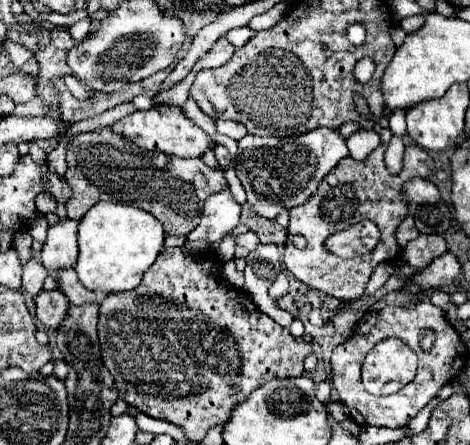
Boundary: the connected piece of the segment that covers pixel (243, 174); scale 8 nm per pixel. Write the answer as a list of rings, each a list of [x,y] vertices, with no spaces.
[[[324,127],[292,139],[246,135],[238,141],[236,175],[246,189],[248,205],[254,213],[274,221],[282,209],[290,211],[292,207],[310,201],[324,175],[346,155],[348,147],[340,133]]]

